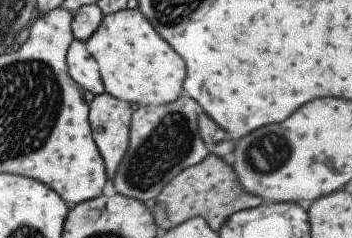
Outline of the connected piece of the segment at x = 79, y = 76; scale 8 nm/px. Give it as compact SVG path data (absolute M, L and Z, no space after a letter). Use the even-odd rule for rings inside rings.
M73 41L68 45L65 56L68 76L81 86L81 89L88 90L94 95L105 92L99 75L99 68L96 61L86 50L85 43Z

